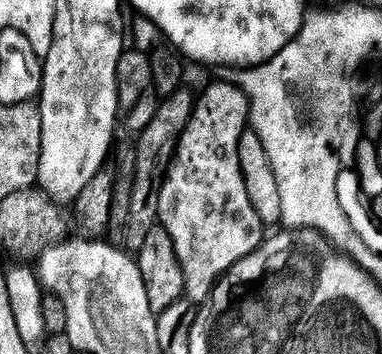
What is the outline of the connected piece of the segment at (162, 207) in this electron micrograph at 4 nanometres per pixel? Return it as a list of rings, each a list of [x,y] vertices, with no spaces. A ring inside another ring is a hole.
[[[224,79],[211,82],[206,95],[199,96],[192,117],[175,146],[173,160],[163,178],[158,211],[159,224],[167,229],[173,239],[176,255],[184,272],[185,292],[196,291],[196,293],[205,293],[208,297],[211,296],[214,289],[210,284],[210,279],[218,283],[219,279],[228,273],[233,263],[254,254],[266,239],[263,219],[253,208],[241,169],[236,169],[236,197],[234,197],[236,201],[220,201],[220,199],[226,199],[226,195],[220,197],[220,153],[215,148],[220,140],[220,136],[216,136],[216,132],[220,129],[221,124],[219,119],[214,116],[220,112],[220,89],[224,89],[224,115],[226,117],[232,119],[232,117],[240,115],[240,123],[242,123],[242,119],[251,118],[251,100],[237,84]],[[196,141],[204,142],[208,149],[193,149]]]

